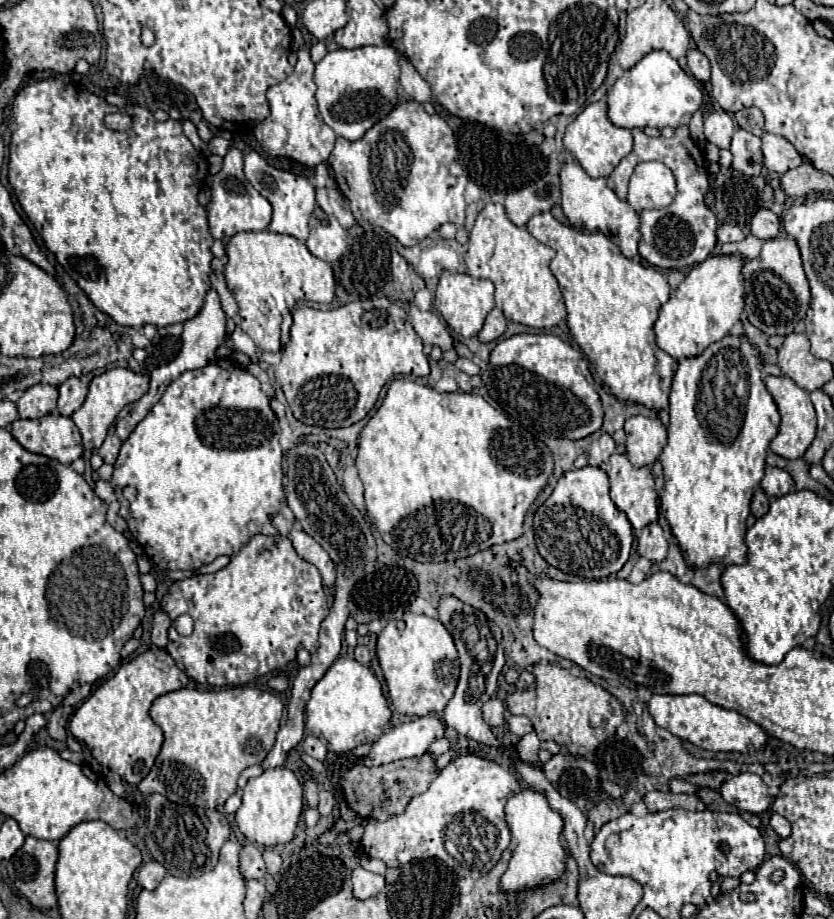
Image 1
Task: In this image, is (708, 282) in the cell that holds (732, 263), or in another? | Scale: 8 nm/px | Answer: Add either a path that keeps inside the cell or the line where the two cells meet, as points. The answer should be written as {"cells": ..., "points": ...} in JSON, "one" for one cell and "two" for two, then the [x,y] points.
{"cells":"one","points":[[711,282]]}

